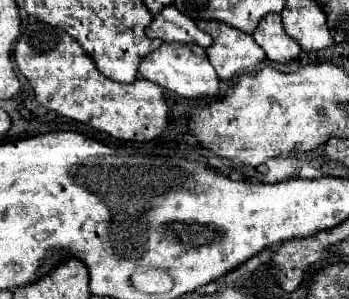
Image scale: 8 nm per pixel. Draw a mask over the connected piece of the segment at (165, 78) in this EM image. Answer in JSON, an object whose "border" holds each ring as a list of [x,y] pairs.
{"border":[[[163,42],[155,52],[151,52],[149,56],[143,58],[143,62],[139,66],[139,74],[145,80],[151,80],[151,82],[159,84],[161,88],[167,88],[183,98],[199,98],[199,96],[213,98],[219,94],[219,78],[205,54],[205,48],[201,48],[197,44]]]}

